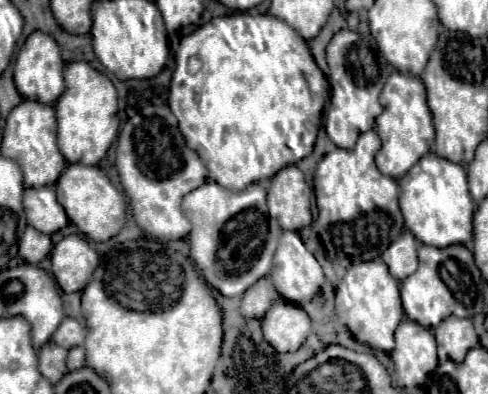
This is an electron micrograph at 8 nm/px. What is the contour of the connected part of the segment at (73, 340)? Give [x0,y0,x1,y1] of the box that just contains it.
[52,317,86,349]

